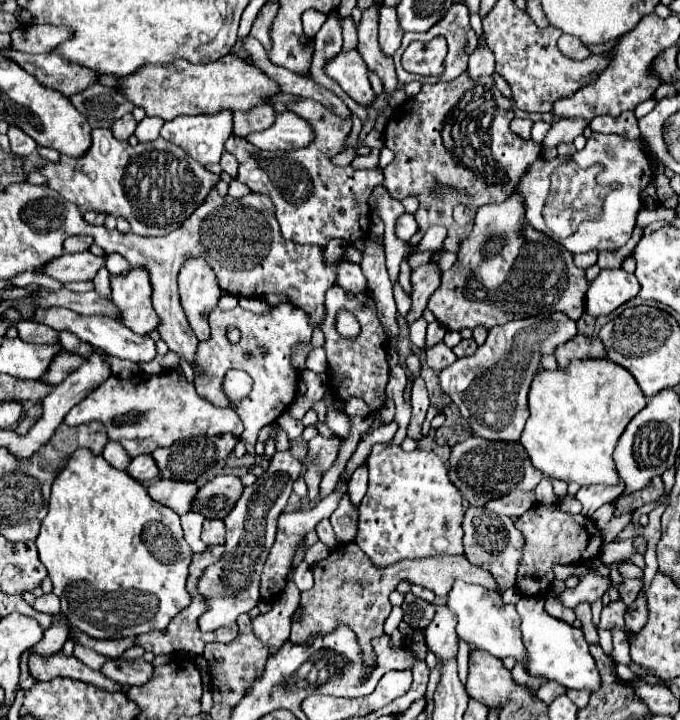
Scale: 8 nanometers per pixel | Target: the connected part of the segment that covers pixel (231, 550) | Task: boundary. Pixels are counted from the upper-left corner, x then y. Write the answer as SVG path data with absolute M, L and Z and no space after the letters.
M278 452L270 460L270 468L252 486L244 488L236 506L224 518L226 524L226 552L224 558L210 566L200 578L200 592L208 598L210 610L200 618L200 628L212 632L220 626L236 622L244 612L258 606L260 598L260 570L266 562L270 546L276 536L276 520L282 514L294 480L302 474L302 464L290 452Z

